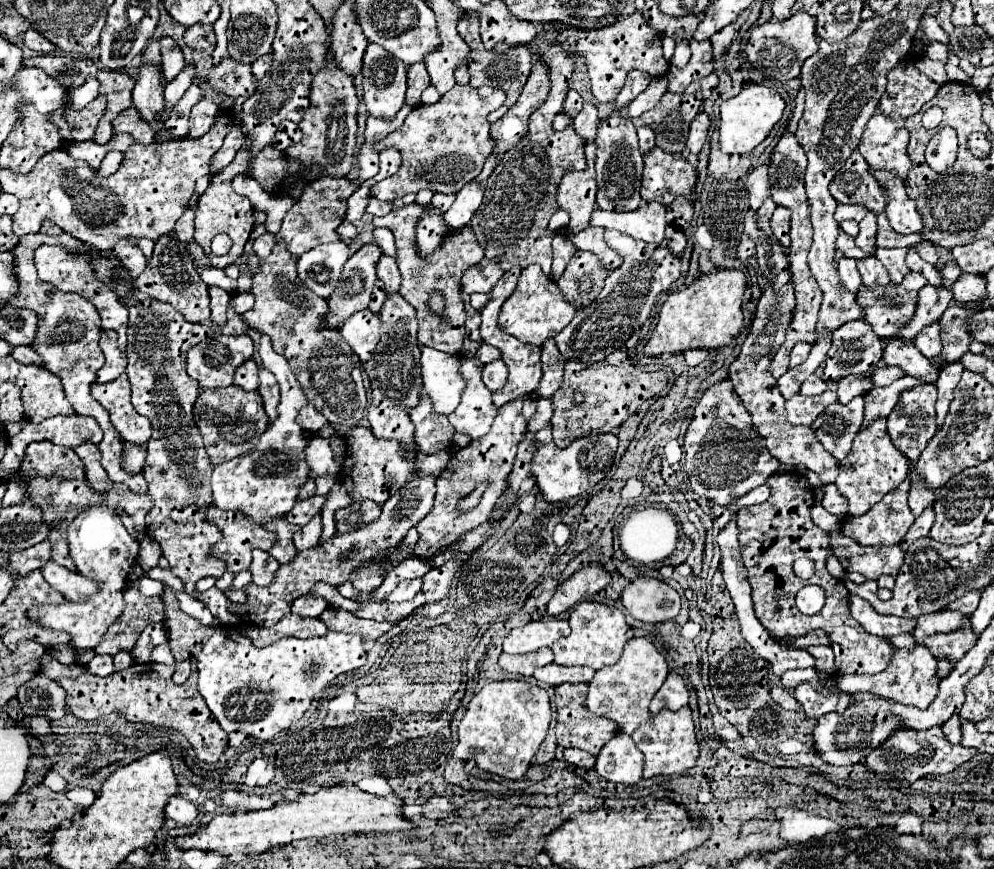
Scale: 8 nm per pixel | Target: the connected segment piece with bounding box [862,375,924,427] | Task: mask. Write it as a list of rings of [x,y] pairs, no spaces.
[[[904,375],[898,381],[894,381],[892,385],[886,387],[874,387],[872,391],[866,393],[864,403],[866,403],[866,413],[864,413],[864,425],[866,427],[870,421],[878,419],[878,417],[888,417],[892,407],[898,403],[898,397],[906,391],[906,389],[914,389],[916,385],[922,385],[924,381],[918,381],[916,377]]]

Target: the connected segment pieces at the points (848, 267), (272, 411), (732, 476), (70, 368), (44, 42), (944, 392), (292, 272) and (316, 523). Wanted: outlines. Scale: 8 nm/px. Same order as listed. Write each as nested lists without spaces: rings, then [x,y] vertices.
[[[840,257],[838,259],[838,275],[840,275],[840,281],[846,287],[846,291],[858,293],[858,289],[862,287],[862,279],[860,279],[860,273],[856,269],[856,261],[854,259]]]
[[[260,365],[258,369],[258,379],[260,379],[260,387],[258,387],[258,393],[262,395],[264,399],[264,411],[268,415],[268,425],[272,425],[278,417],[278,401],[280,401],[280,391],[278,391],[278,383],[274,379],[274,375],[264,367]]]
[[[728,379],[714,383],[706,389],[700,403],[694,409],[694,419],[684,435],[688,481],[694,493],[712,499],[712,503],[728,505],[742,497],[750,489],[762,485],[778,467],[778,461],[768,453],[766,445],[728,445],[758,439],[758,431],[752,425],[750,413],[734,393]]]
[[[44,233],[20,237],[20,243],[16,245],[16,251],[14,251],[14,257],[16,257],[14,269],[18,273],[20,291],[16,293],[14,299],[10,299],[10,305],[24,305],[24,307],[36,311],[38,321],[40,321],[40,335],[42,337],[50,335],[50,343],[39,344],[39,337],[37,337],[30,347],[42,357],[44,367],[50,373],[54,373],[54,375],[58,375],[62,379],[66,399],[72,403],[74,411],[78,415],[92,415],[92,417],[96,417],[96,421],[98,421],[98,425],[100,425],[100,429],[104,433],[104,439],[100,441],[98,449],[102,453],[102,467],[106,469],[110,481],[124,483],[124,485],[130,487],[132,493],[144,495],[146,493],[146,487],[148,487],[144,475],[132,475],[132,473],[126,473],[120,467],[122,441],[118,439],[116,429],[110,423],[108,411],[90,393],[90,385],[96,381],[96,371],[104,365],[104,355],[102,355],[102,351],[98,347],[100,317],[98,317],[96,309],[86,299],[82,299],[82,297],[78,297],[74,293],[62,293],[60,289],[54,289],[54,285],[44,283],[44,281],[38,281],[36,267],[32,263],[32,255],[34,255],[34,249],[36,247],[40,247],[42,243],[46,243],[46,245],[58,245],[60,241],[62,241],[60,237],[52,237],[52,235],[44,235]]]
[[[28,29],[26,33],[24,33],[24,45],[28,47],[28,49],[34,49],[34,51],[38,51],[38,53],[52,53],[56,47],[48,41],[48,39],[44,39],[38,31],[34,31],[34,29]]]
[[[960,361],[950,363],[950,365],[940,369],[940,375],[938,375],[938,381],[936,381],[936,387],[938,387],[938,401],[936,401],[938,427],[942,425],[942,421],[944,421],[946,413],[948,413],[948,405],[952,401],[952,391],[958,385],[960,375],[962,375],[962,363]]]
[[[284,241],[276,243],[272,253],[262,259],[258,273],[252,277],[252,295],[256,301],[254,307],[242,315],[244,321],[248,323],[248,327],[266,333],[272,339],[274,351],[288,359],[290,369],[294,369],[294,375],[298,377],[302,391],[306,393],[308,403],[314,405],[314,409],[318,409],[330,421],[330,425],[348,425],[348,427],[358,425],[366,409],[366,391],[360,375],[360,359],[338,331],[330,331],[324,327],[324,315],[328,311],[326,301],[298,281],[296,257],[286,249]]]
[[[314,515],[310,519],[310,523],[306,523],[300,531],[294,533],[296,549],[304,551],[304,549],[310,549],[310,547],[316,547],[320,533],[322,533],[322,521],[320,521],[320,515]]]

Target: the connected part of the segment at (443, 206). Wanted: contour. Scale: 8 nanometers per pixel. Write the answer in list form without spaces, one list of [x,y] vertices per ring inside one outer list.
[[[434,193],[434,197],[432,197],[432,205],[436,207],[436,209],[440,209],[440,211],[448,211],[450,209],[450,205],[454,203],[454,193],[450,193],[450,195],[442,195],[442,193]]]

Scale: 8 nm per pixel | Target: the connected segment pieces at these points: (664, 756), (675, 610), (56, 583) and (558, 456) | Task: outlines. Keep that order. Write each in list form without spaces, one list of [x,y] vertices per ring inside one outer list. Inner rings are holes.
[[[682,707],[678,711],[662,709],[660,713],[652,715],[646,723],[642,723],[634,733],[632,739],[636,747],[644,753],[644,777],[656,775],[680,775],[686,769],[694,767],[698,757],[698,741],[694,733],[694,721],[690,715],[690,707]]]
[[[634,579],[622,591],[620,601],[634,619],[646,623],[670,621],[680,613],[680,595],[658,579]]]
[[[48,561],[44,565],[42,575],[68,601],[84,601],[86,597],[92,597],[98,591],[98,583],[96,581],[90,581],[88,577],[82,577],[80,573],[68,571],[66,567],[60,567],[54,561]]]
[[[544,427],[538,431],[538,441],[540,441],[540,447],[530,463],[530,473],[536,479],[536,485],[540,487],[540,493],[548,503],[582,495],[588,489],[592,489],[596,483],[600,483],[608,475],[614,461],[616,447],[618,447],[616,435],[606,433],[606,435],[580,437],[572,441],[566,449],[558,449],[552,441],[550,427]]]

